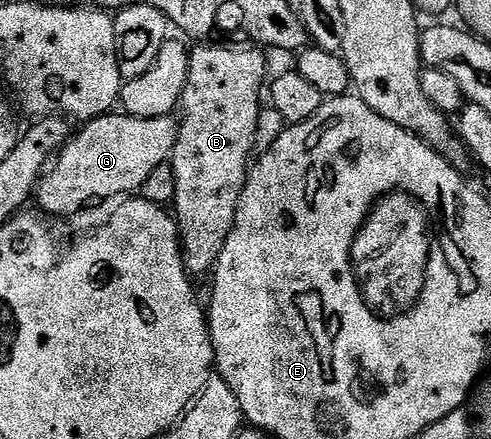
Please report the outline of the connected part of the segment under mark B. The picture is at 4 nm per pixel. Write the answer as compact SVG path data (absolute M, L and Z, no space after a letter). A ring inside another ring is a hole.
M203 42L190 52L188 81L182 94L180 118L177 120L178 136L168 160L176 177L172 214L178 221L178 238L182 241L186 270L194 277L204 274L205 271L206 274L213 272L214 264L218 262L228 241L228 233L234 224L238 202L256 151L255 139L260 112L258 98L261 95L263 98L264 84L268 79L266 59L257 46L221 47L214 42Z

